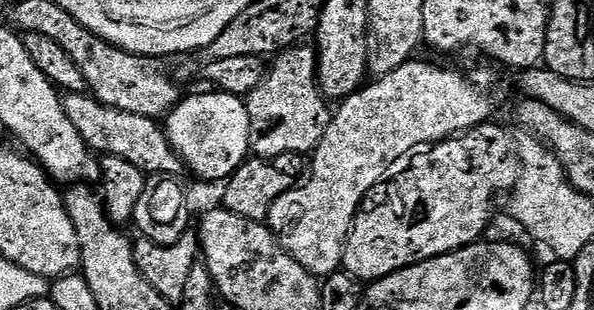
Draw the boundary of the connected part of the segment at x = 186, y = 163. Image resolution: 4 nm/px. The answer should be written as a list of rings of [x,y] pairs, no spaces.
[[[219,90],[208,91],[212,92],[181,99],[166,117],[166,131],[185,169],[189,168],[200,180],[224,182],[249,159],[250,114],[241,97]]]

